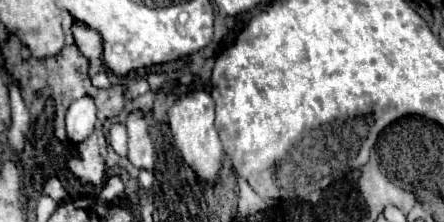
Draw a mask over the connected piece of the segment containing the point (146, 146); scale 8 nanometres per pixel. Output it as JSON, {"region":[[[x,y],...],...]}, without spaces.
{"region":[[[133,110],[127,114],[125,120],[127,126],[127,158],[133,162],[137,168],[153,170],[155,162],[155,148],[149,138],[149,126],[147,126],[147,116],[141,110]]]}

